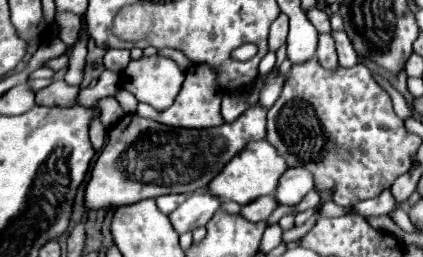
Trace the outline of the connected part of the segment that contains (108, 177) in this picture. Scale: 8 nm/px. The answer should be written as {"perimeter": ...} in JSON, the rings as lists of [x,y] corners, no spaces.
{"perimeter":[[[254,104],[246,110],[236,122],[222,124],[206,130],[186,130],[186,128],[170,128],[158,124],[154,120],[146,120],[138,114],[126,114],[114,128],[108,132],[108,144],[98,156],[92,176],[86,186],[86,208],[116,208],[120,204],[136,204],[146,198],[158,198],[162,194],[192,194],[198,188],[206,188],[222,168],[244,150],[244,146],[252,140],[262,140],[266,136],[266,110]]]}

